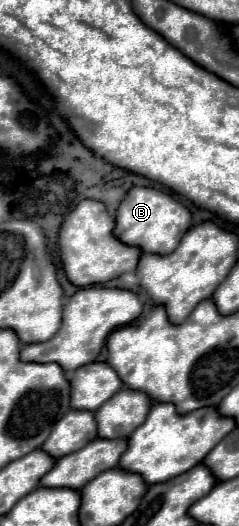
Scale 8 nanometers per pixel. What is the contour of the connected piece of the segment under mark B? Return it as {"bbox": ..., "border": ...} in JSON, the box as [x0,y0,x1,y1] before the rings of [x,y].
{"bbox":[114,186,192,254],"border":[[[134,186],[128,190],[124,200],[120,202],[118,214],[116,214],[116,228],[114,234],[130,246],[142,248],[142,252],[152,254],[170,254],[178,248],[182,236],[188,232],[192,224],[190,210],[174,200],[168,192],[148,188],[148,186]]]}

